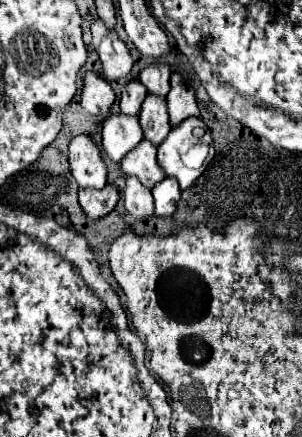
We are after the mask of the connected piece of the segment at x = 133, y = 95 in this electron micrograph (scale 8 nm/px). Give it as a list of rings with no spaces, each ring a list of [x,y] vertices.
[[[138,77],[124,83],[122,95],[120,95],[120,111],[128,113],[128,115],[138,115],[146,93],[148,93],[148,89],[142,85],[142,81]]]

